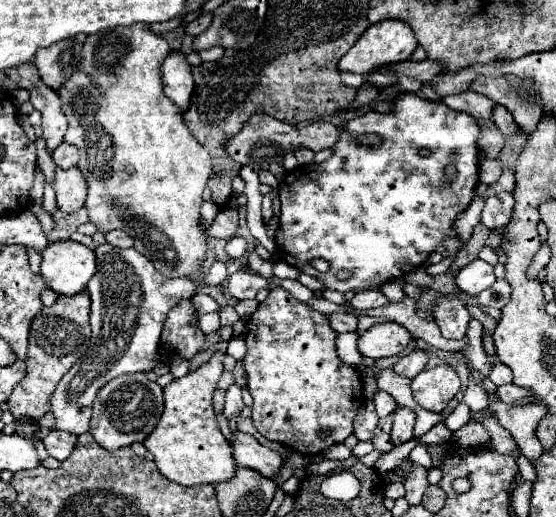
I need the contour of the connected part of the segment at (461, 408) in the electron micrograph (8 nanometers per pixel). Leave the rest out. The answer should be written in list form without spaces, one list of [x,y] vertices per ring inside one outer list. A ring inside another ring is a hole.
[[[461,402],[458,404],[455,410],[446,418],[446,420],[444,420],[444,424],[448,426],[448,422],[450,422],[450,426],[448,426],[448,429],[452,432],[459,430],[469,421],[470,409],[464,402]]]

